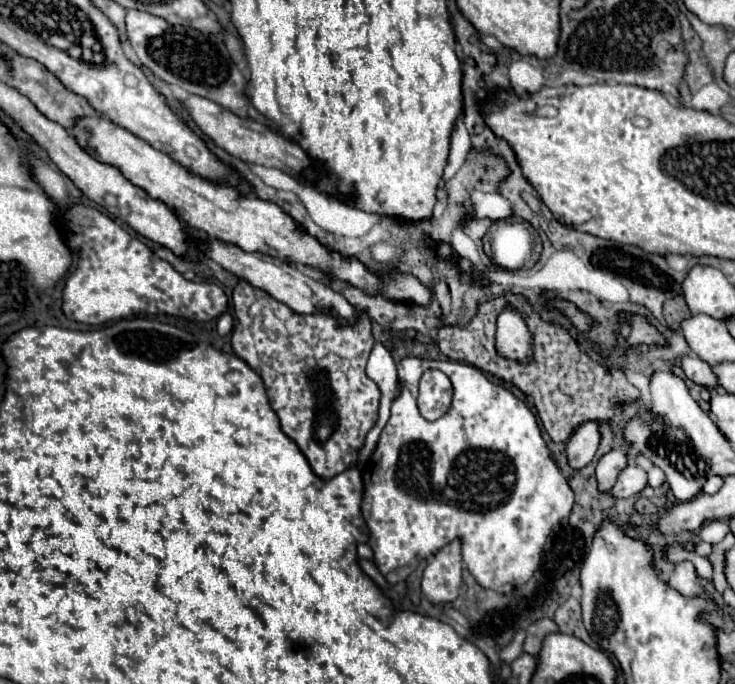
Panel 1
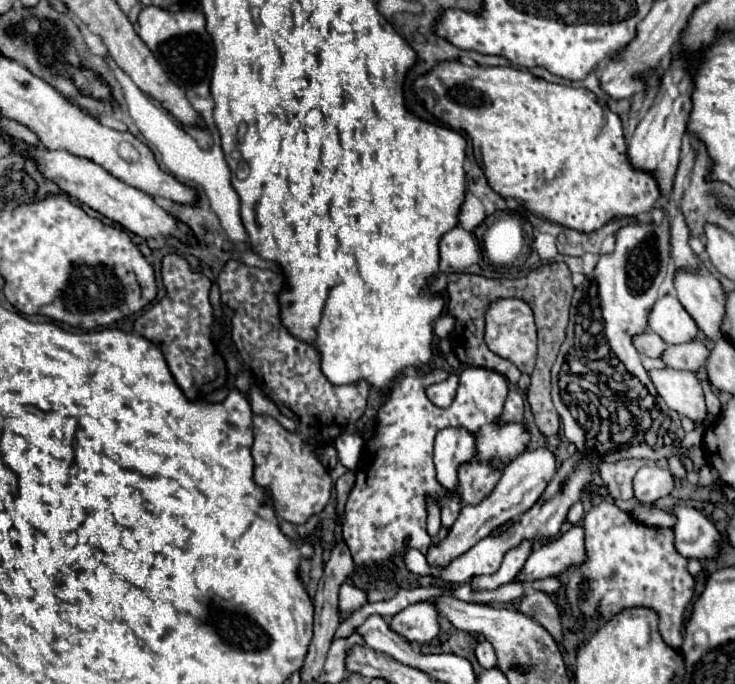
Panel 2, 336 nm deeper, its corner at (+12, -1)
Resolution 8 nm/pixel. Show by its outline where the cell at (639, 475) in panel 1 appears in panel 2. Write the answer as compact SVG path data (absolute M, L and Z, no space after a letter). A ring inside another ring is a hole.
M644 465L634 477L634 497L644 503L654 503L660 497L670 495L674 489L674 477L670 469Z

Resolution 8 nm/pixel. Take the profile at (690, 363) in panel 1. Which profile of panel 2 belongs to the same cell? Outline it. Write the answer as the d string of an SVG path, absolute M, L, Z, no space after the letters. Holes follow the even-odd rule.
M644 331L640 335L634 335L632 343L640 355L648 355L648 357L662 357L662 351L666 347L666 343L652 331Z

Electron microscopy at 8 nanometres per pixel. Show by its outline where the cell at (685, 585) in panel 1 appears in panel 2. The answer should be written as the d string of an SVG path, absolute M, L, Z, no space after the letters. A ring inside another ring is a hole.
M612 503L594 505L582 519L582 527L586 533L586 561L580 565L572 565L566 575L568 581L564 585L566 591L566 607L574 617L588 617L610 621L624 609L630 607L648 607L658 615L658 631L664 643L672 649L680 649L682 645L682 623L688 603L694 595L694 577L686 569L686 559L674 547L672 529L666 527L648 527L640 521L632 521L632 517L620 517L622 511Z

